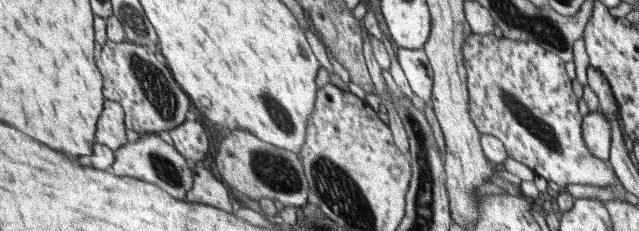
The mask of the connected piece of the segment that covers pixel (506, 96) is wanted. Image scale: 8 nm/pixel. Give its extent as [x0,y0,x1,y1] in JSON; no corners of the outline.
[464,33,621,187]

